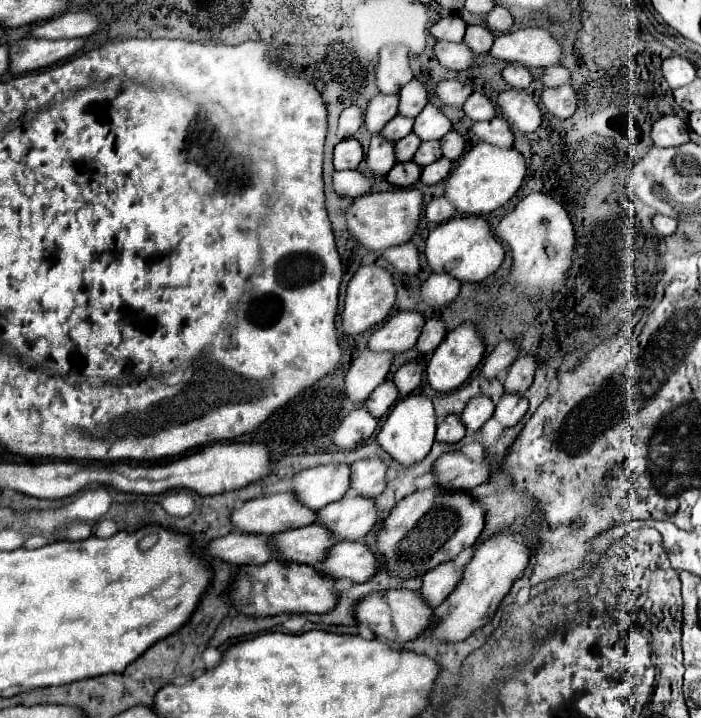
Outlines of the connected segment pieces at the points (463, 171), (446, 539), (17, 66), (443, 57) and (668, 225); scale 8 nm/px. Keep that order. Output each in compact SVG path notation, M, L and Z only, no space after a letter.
M478 142L458 160L458 166L448 176L444 196L448 196L448 200L456 204L458 212L478 216L506 204L522 186L524 178L526 178L526 160L518 150Z
M426 488L406 496L392 508L378 532L378 548L386 556L386 566L394 574L412 578L426 574L430 568L446 560L454 560L464 548L476 544L482 528L484 508L468 492Z
M22 38L10 48L12 74L32 72L36 68L52 66L72 54L76 54L86 44L84 38L72 40L46 40L46 38Z
M436 42L434 46L434 54L438 58L438 62L444 66L444 68L450 68L450 70L468 70L472 66L476 66L476 56L474 52L464 44L460 42L458 46L452 44L452 42Z
M656 214L652 218L652 224L654 224L656 232L660 232L662 236L668 236L668 234L672 234L676 230L676 220L672 220L672 218L664 216L664 214Z

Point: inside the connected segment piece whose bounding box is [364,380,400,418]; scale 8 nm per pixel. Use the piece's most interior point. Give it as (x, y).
(385, 395)

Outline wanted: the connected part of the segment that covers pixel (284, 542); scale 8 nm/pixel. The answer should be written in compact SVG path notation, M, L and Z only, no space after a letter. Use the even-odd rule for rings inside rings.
M310 524L304 528L296 528L292 532L276 534L272 536L272 542L280 548L284 560L316 566L336 544L336 536L320 524Z

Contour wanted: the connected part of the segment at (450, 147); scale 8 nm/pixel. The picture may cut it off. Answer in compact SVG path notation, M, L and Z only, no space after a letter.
M450 130L442 140L442 154L444 158L450 158L450 160L458 160L464 152L464 138L456 132L456 130Z

